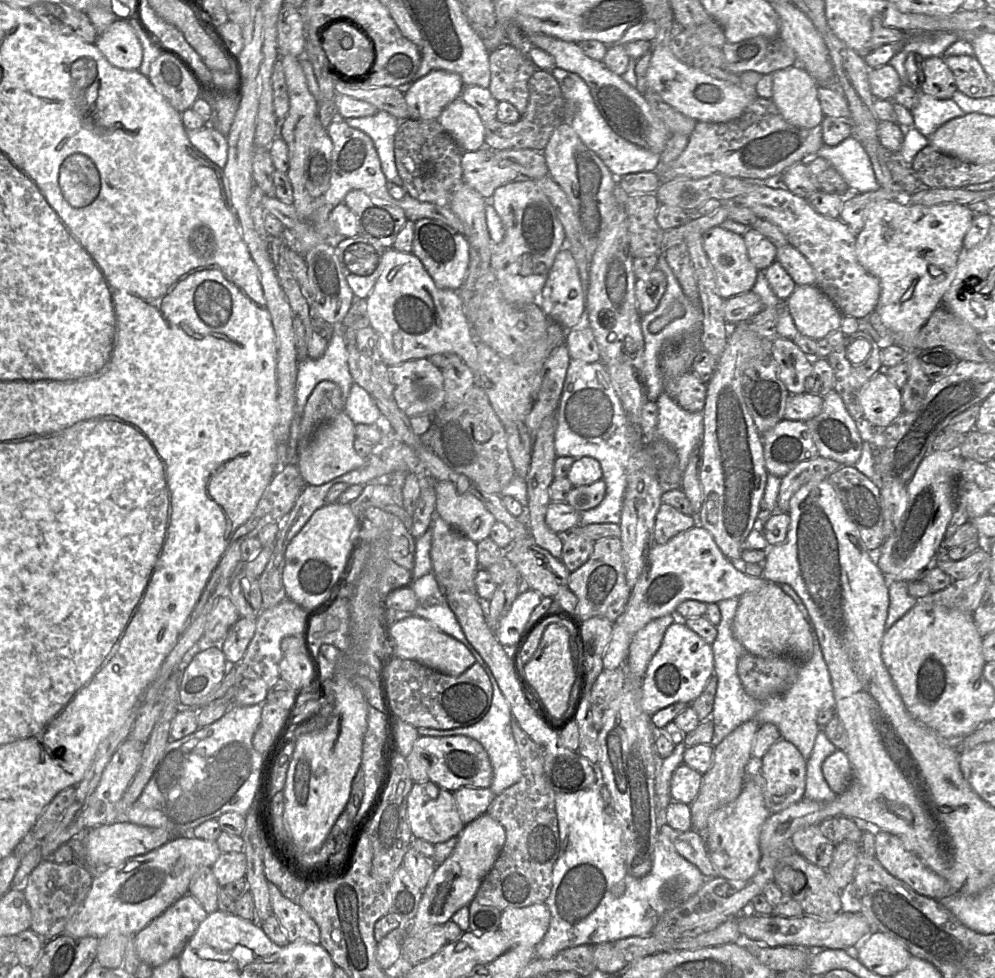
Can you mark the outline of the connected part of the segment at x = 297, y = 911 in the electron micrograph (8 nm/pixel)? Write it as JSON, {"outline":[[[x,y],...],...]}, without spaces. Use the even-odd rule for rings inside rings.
{"outline":[[[267,883],[272,913],[287,934],[289,942],[319,944],[320,932],[315,921],[299,906],[285,898],[278,887]]]}

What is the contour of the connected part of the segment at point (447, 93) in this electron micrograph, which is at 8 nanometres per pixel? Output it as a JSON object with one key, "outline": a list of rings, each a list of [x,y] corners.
{"outline":[[[431,71],[415,81],[405,93],[410,119],[438,120],[443,109],[461,97],[464,87],[457,73]]]}

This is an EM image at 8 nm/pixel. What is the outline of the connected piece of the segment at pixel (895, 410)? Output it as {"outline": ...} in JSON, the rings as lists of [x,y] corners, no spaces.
{"outline":[[[884,371],[878,372],[857,392],[857,399],[863,411],[867,427],[884,429],[889,426],[903,411],[902,390],[887,377]]]}

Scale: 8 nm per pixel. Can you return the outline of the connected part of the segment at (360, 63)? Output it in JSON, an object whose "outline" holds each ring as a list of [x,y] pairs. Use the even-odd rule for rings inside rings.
{"outline":[[[342,21],[326,29],[322,47],[330,65],[346,75],[365,72],[375,56],[373,41],[352,24]]]}

